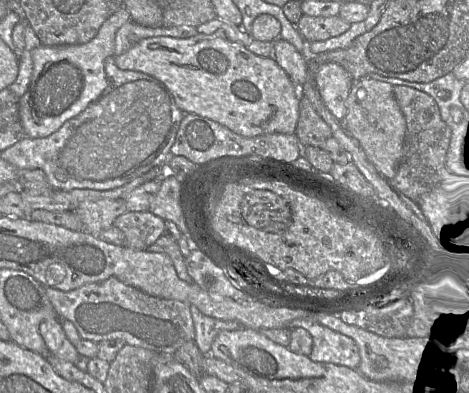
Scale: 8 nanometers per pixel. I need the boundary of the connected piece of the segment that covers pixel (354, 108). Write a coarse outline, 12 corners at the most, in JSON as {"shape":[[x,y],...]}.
{"shape":[[353,81],[344,128],[387,180],[406,121],[393,85]]}

